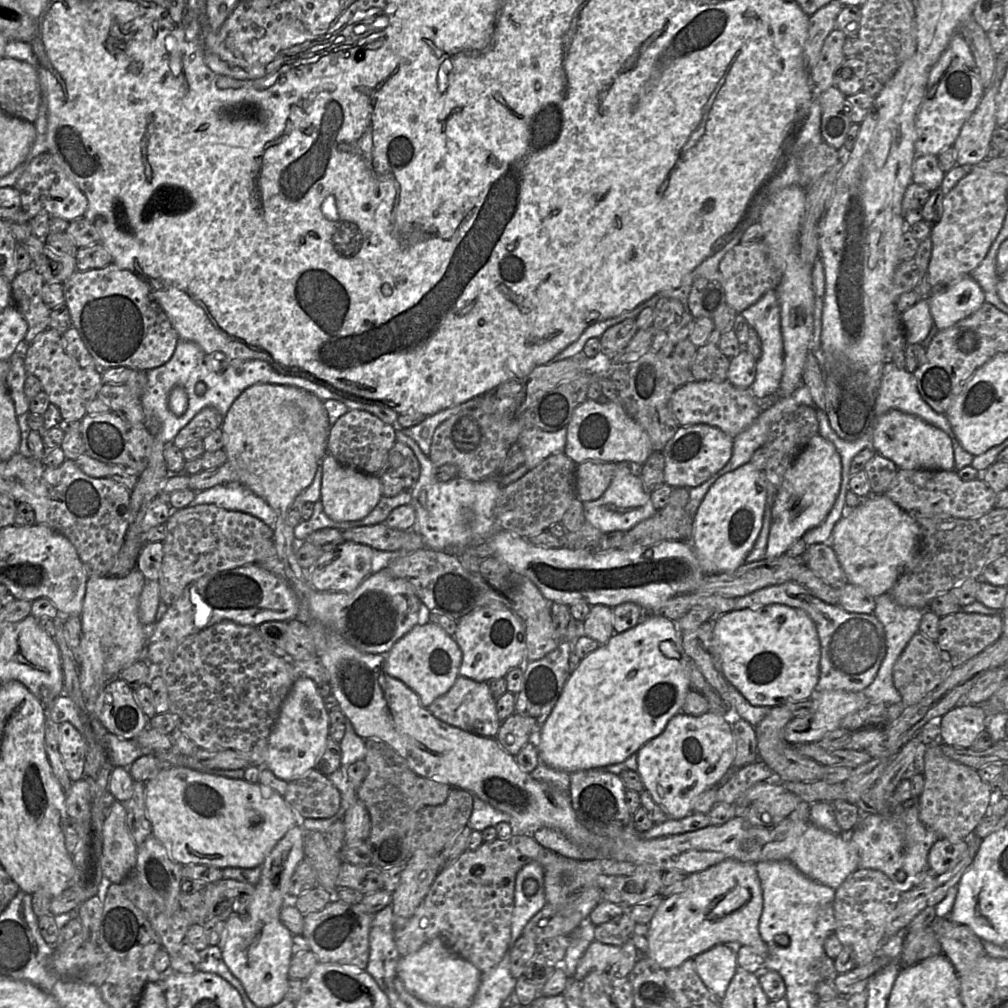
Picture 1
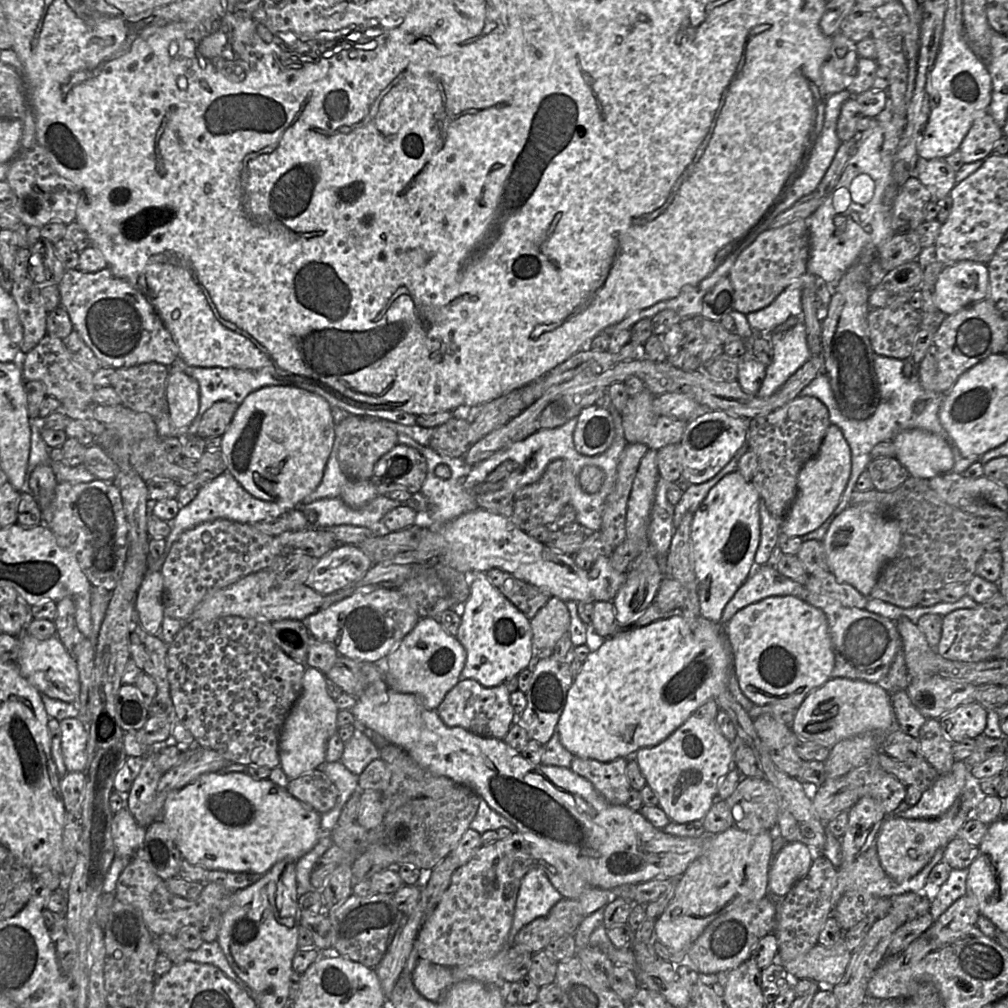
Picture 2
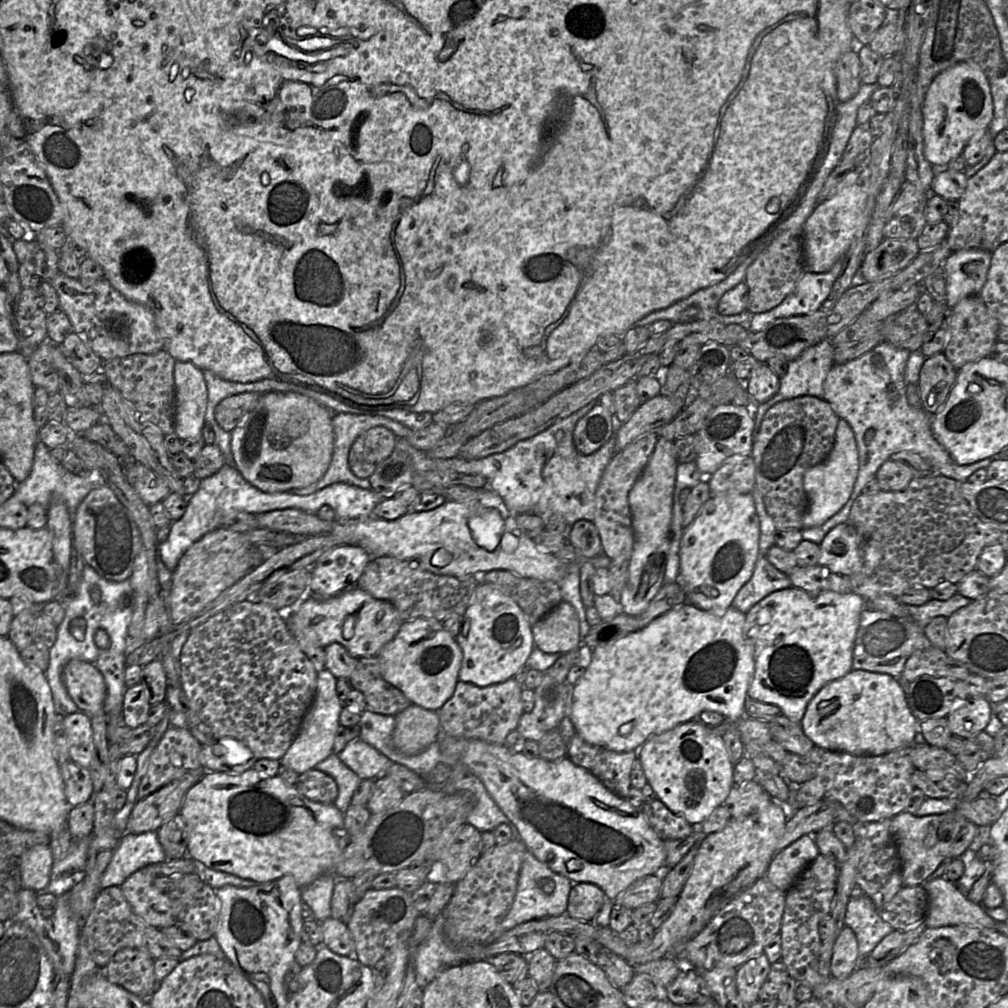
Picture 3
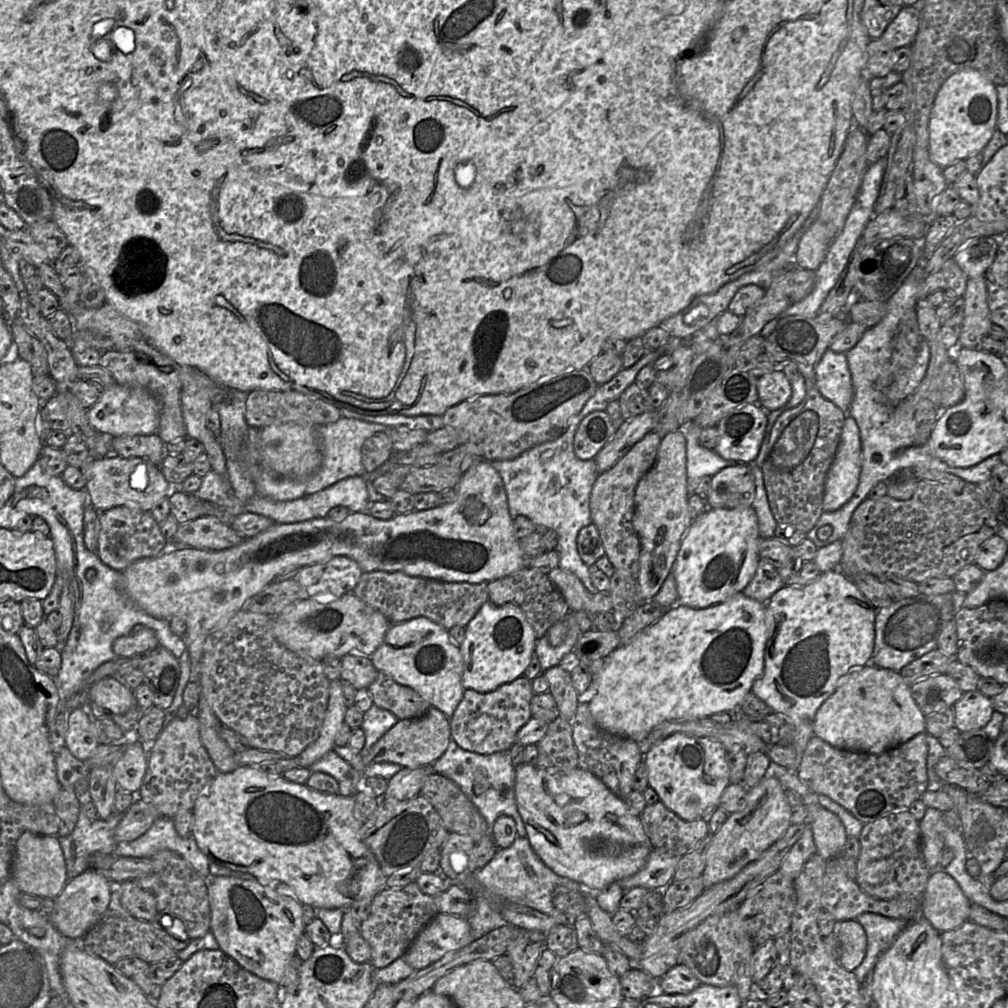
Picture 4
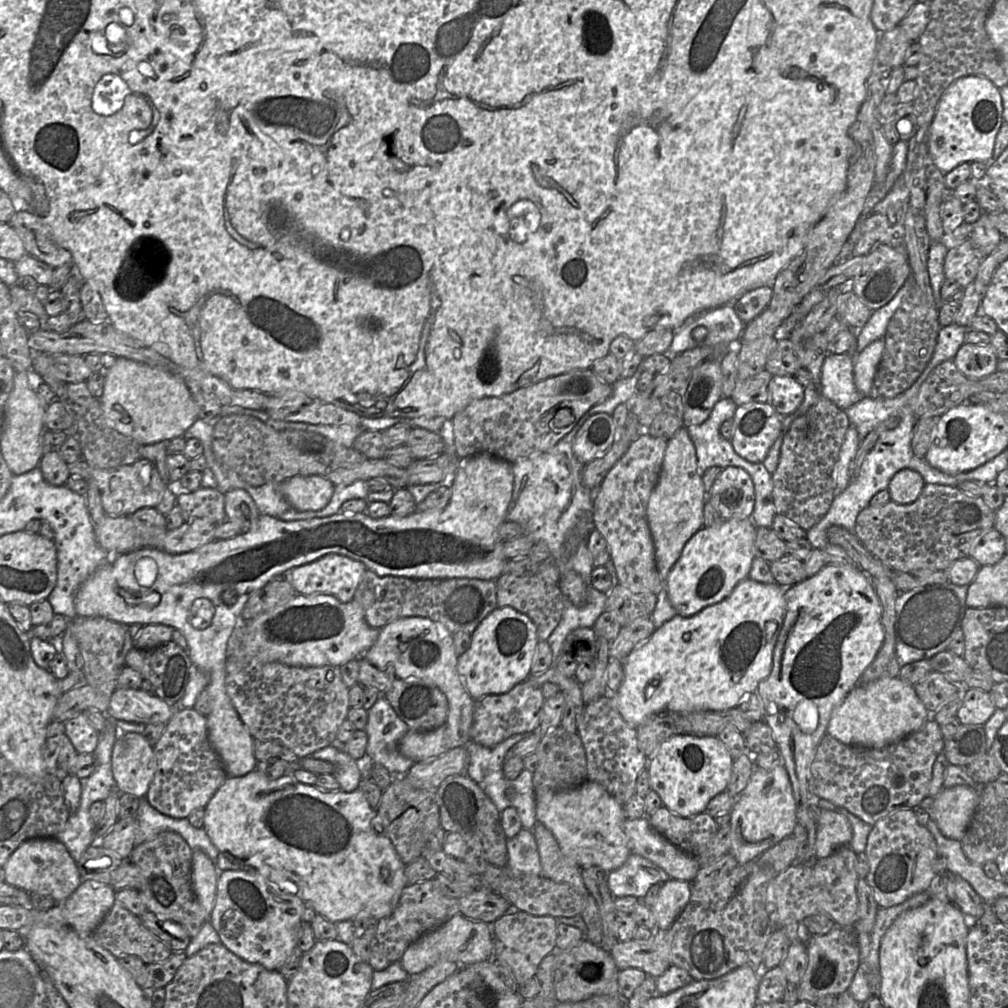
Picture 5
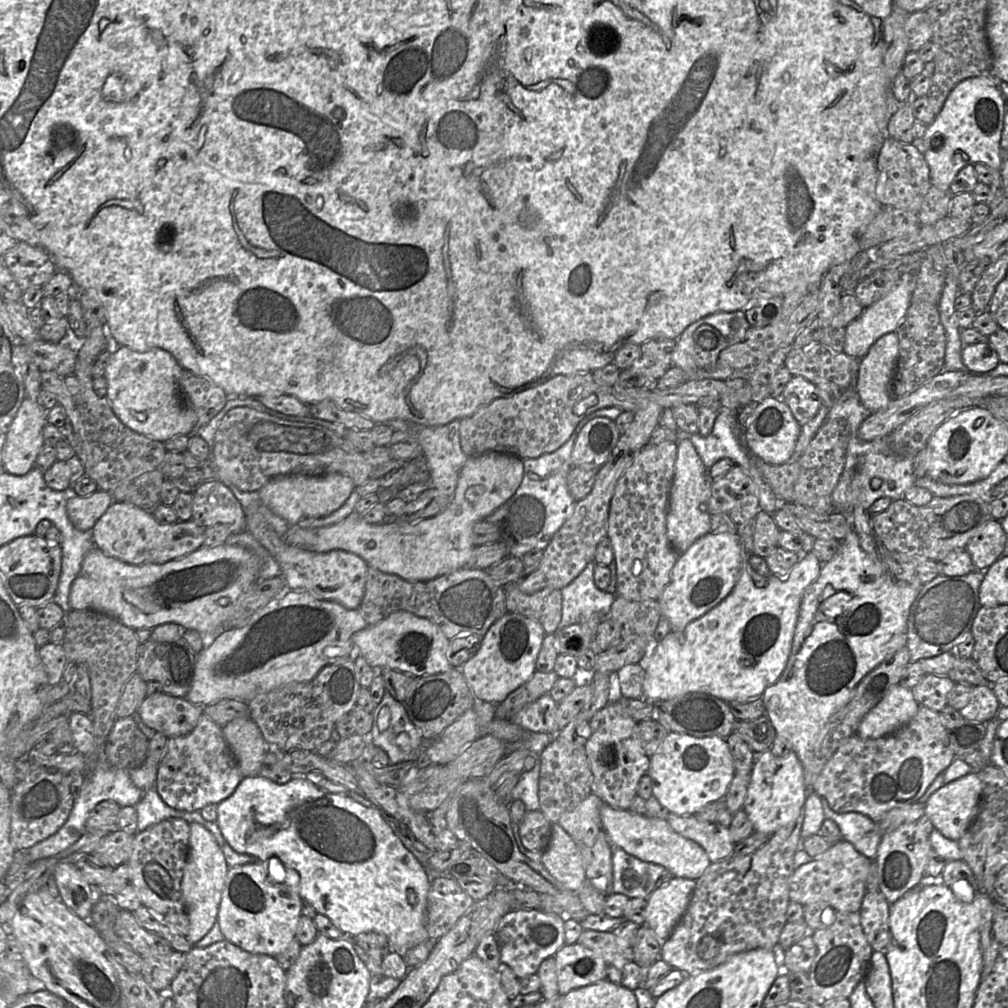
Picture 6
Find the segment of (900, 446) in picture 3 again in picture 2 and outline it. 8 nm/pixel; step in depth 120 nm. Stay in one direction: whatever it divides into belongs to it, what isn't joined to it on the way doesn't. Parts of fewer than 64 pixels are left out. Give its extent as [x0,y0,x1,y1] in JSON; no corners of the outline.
[798,355,980,542]

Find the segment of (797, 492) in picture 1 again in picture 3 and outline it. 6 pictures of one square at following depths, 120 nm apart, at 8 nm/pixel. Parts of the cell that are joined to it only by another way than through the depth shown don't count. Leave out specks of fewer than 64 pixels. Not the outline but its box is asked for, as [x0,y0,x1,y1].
[802,419,859,529]

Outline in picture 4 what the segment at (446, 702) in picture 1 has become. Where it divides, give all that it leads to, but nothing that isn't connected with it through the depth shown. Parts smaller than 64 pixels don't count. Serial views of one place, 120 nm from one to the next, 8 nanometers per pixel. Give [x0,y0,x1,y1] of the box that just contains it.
[449,676,533,755]

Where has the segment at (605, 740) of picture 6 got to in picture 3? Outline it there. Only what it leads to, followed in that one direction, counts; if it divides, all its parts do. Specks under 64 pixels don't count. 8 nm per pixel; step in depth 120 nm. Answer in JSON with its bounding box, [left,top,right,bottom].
[567,733,638,799]

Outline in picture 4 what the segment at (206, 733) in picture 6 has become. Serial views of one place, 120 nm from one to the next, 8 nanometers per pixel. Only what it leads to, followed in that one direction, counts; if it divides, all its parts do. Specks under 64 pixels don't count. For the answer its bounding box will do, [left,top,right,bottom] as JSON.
[140,713,218,819]

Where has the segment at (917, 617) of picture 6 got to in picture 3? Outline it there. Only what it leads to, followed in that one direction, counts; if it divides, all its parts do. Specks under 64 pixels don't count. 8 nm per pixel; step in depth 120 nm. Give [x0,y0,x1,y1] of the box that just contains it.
[852,607,923,676]

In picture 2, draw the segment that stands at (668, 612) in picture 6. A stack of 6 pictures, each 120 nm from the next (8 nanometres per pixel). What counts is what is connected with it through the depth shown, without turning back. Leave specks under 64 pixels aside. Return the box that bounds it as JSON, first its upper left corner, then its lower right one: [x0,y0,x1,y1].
[691,471,760,622]

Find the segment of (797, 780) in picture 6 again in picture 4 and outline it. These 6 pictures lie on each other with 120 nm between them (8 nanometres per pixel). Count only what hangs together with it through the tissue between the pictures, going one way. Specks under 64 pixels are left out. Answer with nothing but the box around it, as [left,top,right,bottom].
[701,776,792,889]

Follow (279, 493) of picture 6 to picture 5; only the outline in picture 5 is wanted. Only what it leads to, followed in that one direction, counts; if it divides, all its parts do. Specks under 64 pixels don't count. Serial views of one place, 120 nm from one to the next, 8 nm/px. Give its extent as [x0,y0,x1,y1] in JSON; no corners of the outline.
[281,476,335,511]

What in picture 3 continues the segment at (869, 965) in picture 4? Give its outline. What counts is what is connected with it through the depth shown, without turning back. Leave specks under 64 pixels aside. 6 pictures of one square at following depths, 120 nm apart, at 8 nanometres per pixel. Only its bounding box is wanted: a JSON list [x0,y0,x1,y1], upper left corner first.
[844,891,894,966]

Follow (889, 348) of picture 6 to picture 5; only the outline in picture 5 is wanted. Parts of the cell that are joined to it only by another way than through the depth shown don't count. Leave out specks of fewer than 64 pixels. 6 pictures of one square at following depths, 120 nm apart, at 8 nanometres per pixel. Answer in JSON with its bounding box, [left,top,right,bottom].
[854,338,885,397]

